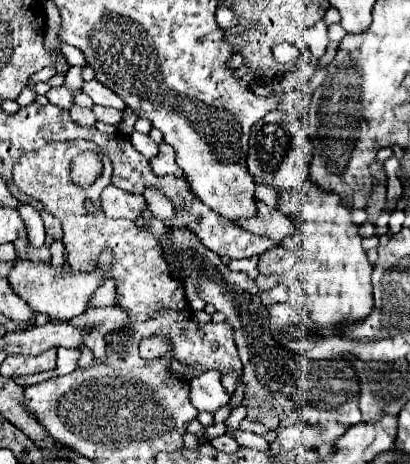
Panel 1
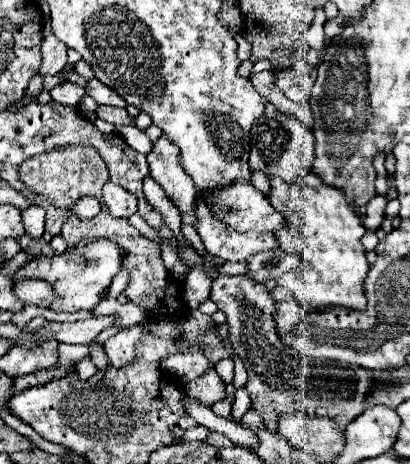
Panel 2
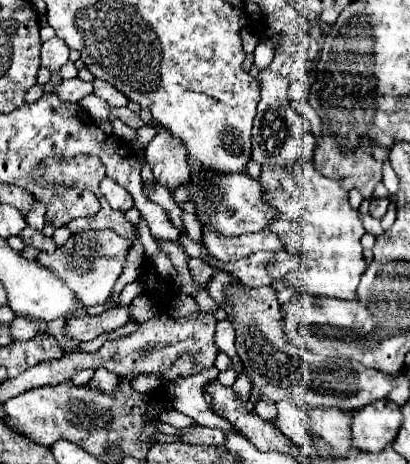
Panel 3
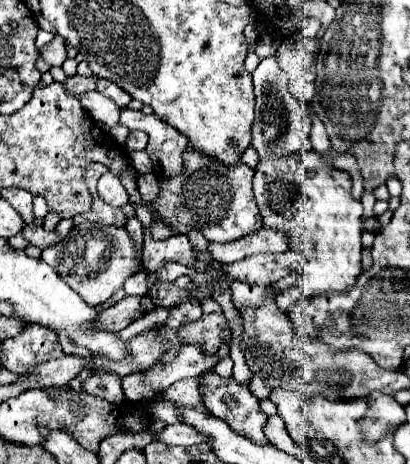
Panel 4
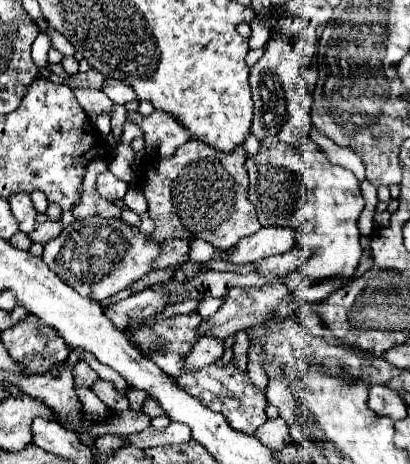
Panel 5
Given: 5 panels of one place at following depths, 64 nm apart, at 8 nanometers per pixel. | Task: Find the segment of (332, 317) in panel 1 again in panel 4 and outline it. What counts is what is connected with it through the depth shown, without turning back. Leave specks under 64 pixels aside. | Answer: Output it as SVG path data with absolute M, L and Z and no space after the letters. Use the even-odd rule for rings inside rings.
M306 152L302 156L284 156L280 160L260 160L258 168L256 168L256 174L254 174L254 198L258 202L258 208L262 212L262 218L264 218L264 228L272 228L272 230L278 230L278 232L284 232L289 239L289 249L296 254L302 256L302 266L298 268L298 280L296 280L296 286L300 288L300 292L344 292L346 288L350 288L356 278L362 274L362 264L360 264L360 256L362 256L362 244L360 244L360 236L362 236L362 204L356 202L350 194L350 188L352 188L352 178L346 174L346 172L340 172L340 170L332 170L328 168L324 162L322 162L322 156L318 152Z

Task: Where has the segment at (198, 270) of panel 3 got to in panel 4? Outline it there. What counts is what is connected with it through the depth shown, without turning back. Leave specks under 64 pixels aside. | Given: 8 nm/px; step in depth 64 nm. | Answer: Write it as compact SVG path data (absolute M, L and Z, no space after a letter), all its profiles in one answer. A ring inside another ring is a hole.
M150 228L146 232L148 236L143 236L143 257L144 267L155 272L163 265L173 262L184 264L188 268L194 268L196 258L192 256L192 246L184 234L172 236L166 240L154 241L150 236Z

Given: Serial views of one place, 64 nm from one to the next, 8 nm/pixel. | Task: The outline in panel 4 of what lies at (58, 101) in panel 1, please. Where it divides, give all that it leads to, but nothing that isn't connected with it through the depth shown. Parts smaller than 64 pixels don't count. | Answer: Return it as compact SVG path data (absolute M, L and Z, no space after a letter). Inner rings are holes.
M72 76L72 78L68 78L66 82L64 82L64 88L66 88L66 92L70 92L72 96L82 96L82 94L86 94L86 92L90 92L90 90L96 90L96 76Z

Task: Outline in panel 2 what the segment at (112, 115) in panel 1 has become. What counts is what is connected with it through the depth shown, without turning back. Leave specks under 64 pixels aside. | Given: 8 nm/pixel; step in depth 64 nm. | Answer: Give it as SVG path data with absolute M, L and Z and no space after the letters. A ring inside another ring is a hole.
M98 106L96 108L96 116L118 126L118 124L132 124L134 120L128 116L126 108L112 108L112 106Z

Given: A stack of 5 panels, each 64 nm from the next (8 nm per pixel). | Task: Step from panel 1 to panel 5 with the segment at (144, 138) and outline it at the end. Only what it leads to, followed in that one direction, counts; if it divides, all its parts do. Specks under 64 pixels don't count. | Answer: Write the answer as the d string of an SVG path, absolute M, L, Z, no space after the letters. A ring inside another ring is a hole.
M80 88L80 90L74 90L76 92L76 98L80 102L80 106L88 112L88 114L96 114L96 116L112 116L112 108L114 108L114 102L102 92L102 90L88 90L88 88Z

